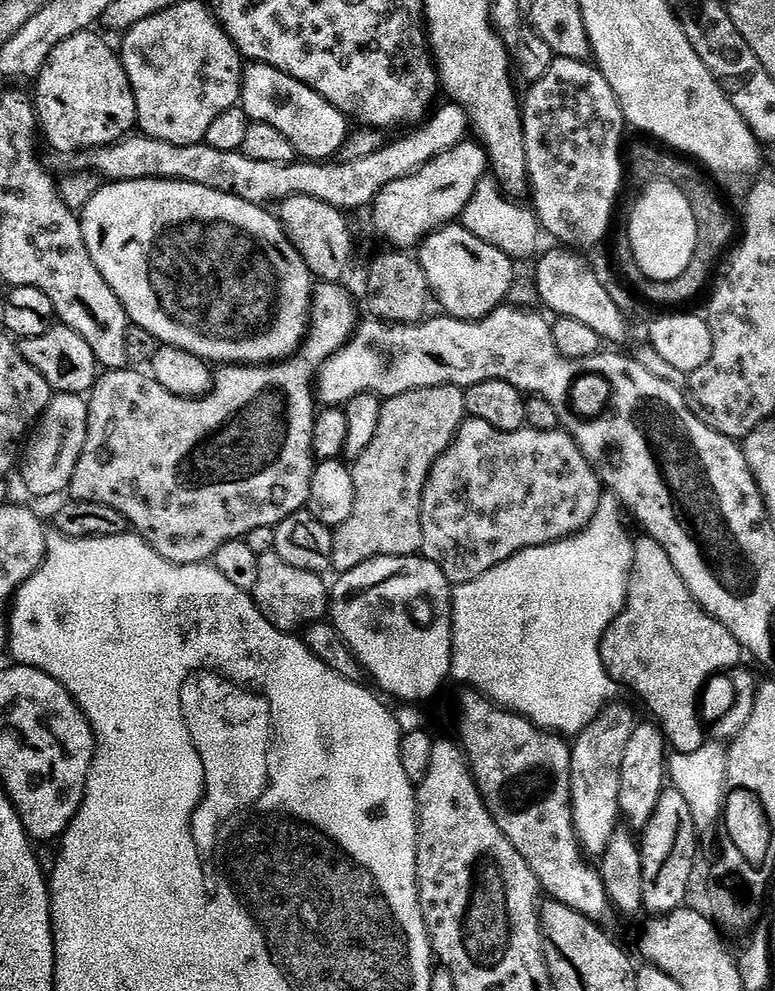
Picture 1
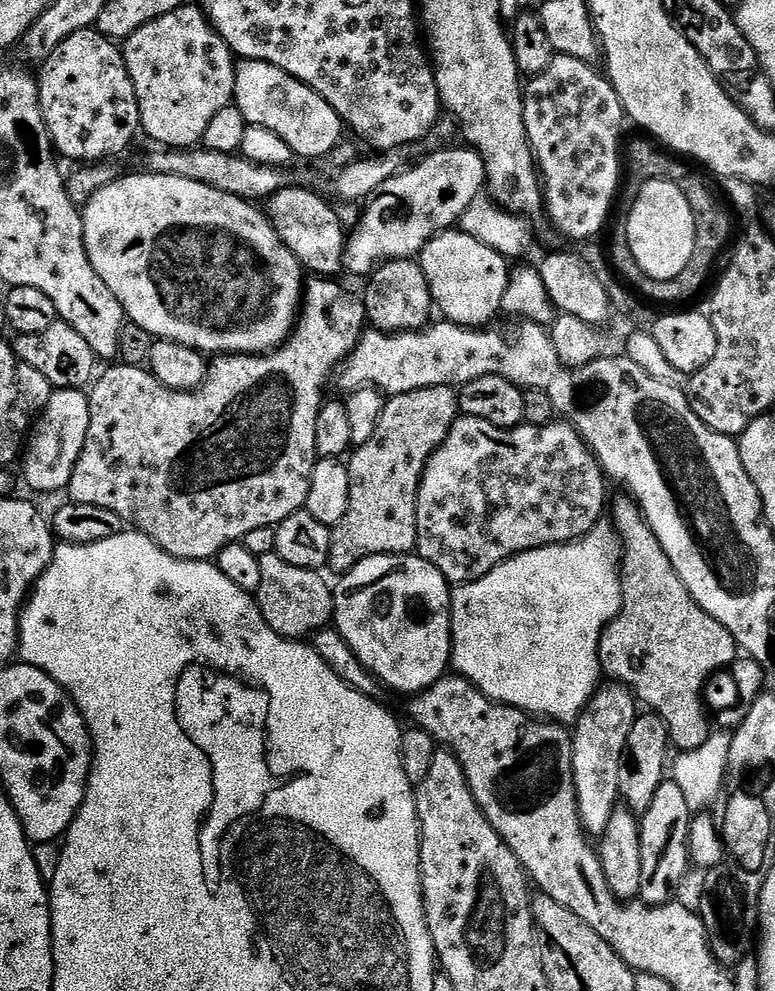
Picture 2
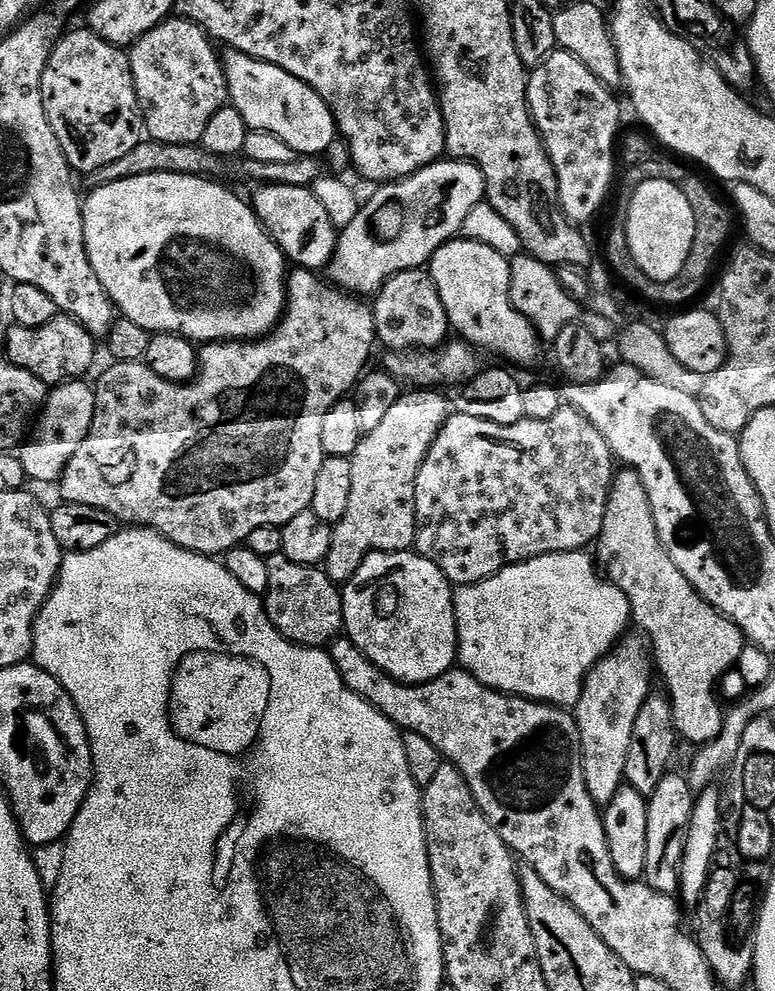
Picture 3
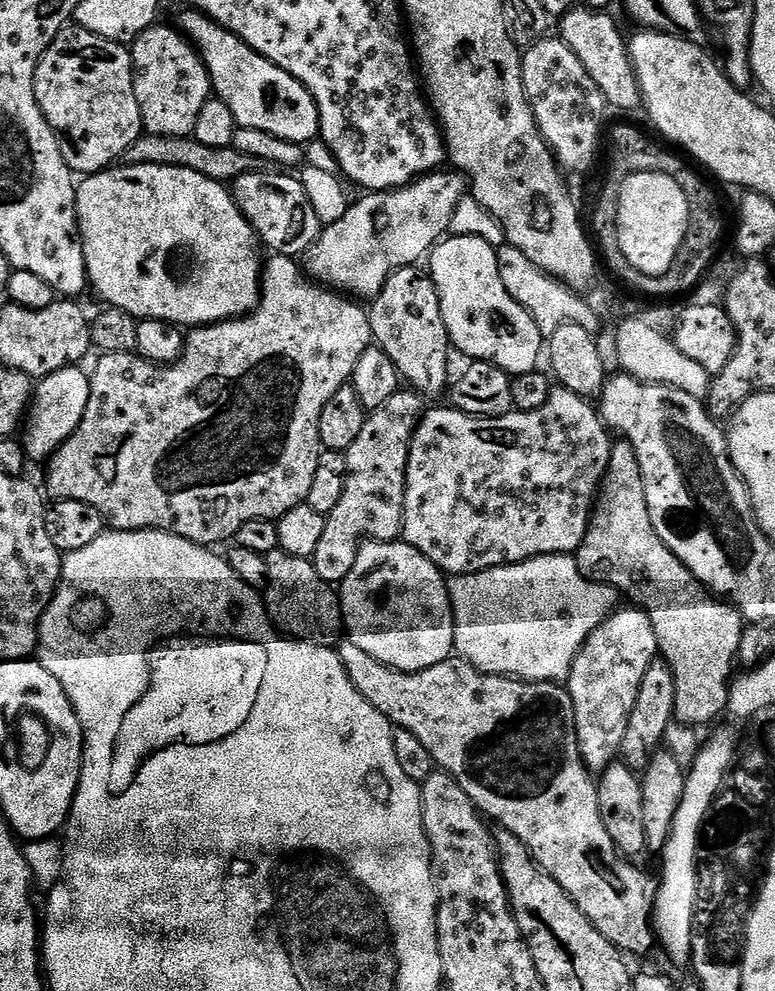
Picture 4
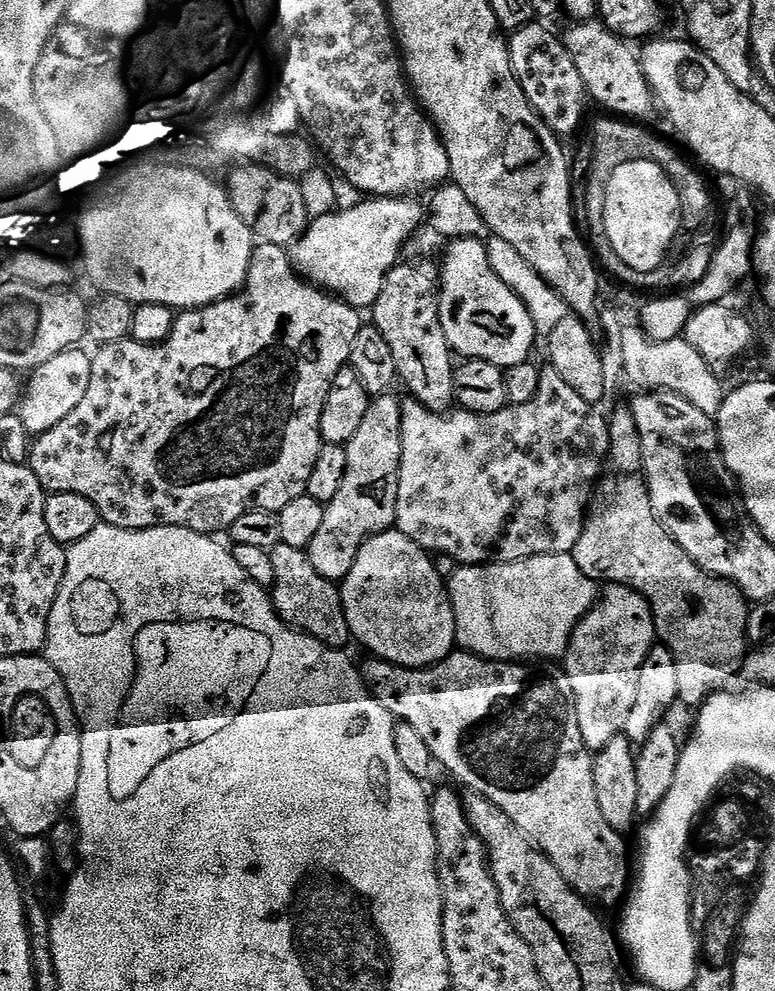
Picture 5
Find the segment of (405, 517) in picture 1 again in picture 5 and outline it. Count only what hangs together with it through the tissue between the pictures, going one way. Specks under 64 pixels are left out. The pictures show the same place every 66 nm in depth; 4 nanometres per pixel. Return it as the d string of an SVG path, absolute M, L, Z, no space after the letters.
M380 398L371 405L368 416L364 419L363 426L358 430L358 434L353 440L346 445L348 454L348 469L346 470L346 478L344 479L344 488L332 500L331 504L327 505L324 513L324 521L322 522L322 530L318 532L314 538L314 542L309 544L306 551L308 560L314 566L314 570L318 570L318 574L322 574L322 578L333 582L343 582L350 574L350 570L356 561L356 555L359 554L360 548L372 536L381 536L383 532L389 531L396 523L396 511L398 510L398 486L400 485L400 467L402 466L402 418L400 417L400 404L397 401L392 401L392 398Z

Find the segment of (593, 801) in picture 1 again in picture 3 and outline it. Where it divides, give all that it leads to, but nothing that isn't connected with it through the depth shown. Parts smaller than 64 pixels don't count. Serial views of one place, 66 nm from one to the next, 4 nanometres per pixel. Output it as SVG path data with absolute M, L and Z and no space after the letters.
M620 652L617 656L612 655L605 655L589 670L574 705L576 732L580 735L580 752L584 755L582 779L589 795L596 802L611 801L620 784L622 788L628 750L634 743L634 722L649 691L647 682L643 680L644 672L634 653Z

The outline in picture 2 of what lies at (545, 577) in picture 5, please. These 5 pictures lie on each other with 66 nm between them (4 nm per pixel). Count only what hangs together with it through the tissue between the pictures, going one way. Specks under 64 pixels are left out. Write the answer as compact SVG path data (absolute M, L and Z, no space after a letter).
M601 522L596 527L591 528L585 536L581 536L579 540L571 540L568 544L569 546L576 546L576 554L568 550L568 574L554 574L554 582L542 590L522 590L522 588L526 588L524 584L518 586L520 590L516 590L516 586L514 586L514 590L506 590L508 586L500 586L500 571L497 568L490 570L490 574L486 574L474 582L452 588L452 659L450 664L455 675L469 680L482 695L490 697L497 704L506 704L510 708L520 708L537 718L547 718L552 722L575 722L579 720L581 712L588 707L588 703L596 695L598 685L601 683L599 680L602 680L600 636L606 625L620 612L622 547L621 540L613 525L608 522Z

